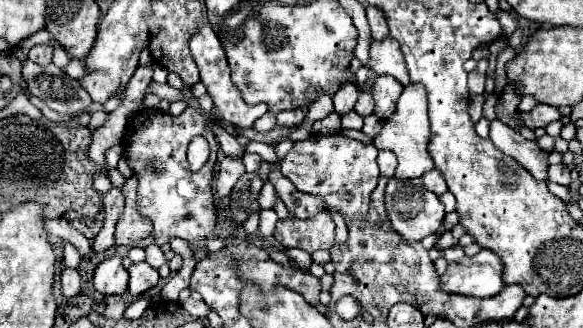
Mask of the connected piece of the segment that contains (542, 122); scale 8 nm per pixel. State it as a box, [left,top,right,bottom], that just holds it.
[520,104,560,130]

